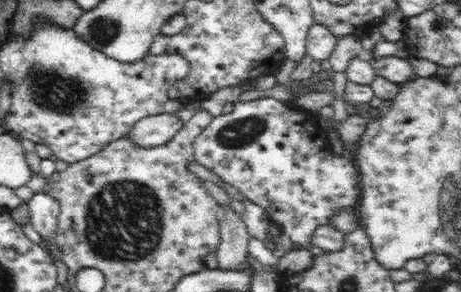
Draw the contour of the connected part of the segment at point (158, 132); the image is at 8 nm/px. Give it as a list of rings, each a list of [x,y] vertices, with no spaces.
[[[164,113],[143,118],[129,134],[141,146],[163,145],[172,140],[186,126],[177,114]]]

